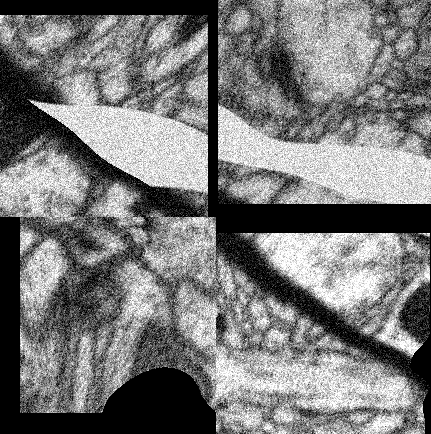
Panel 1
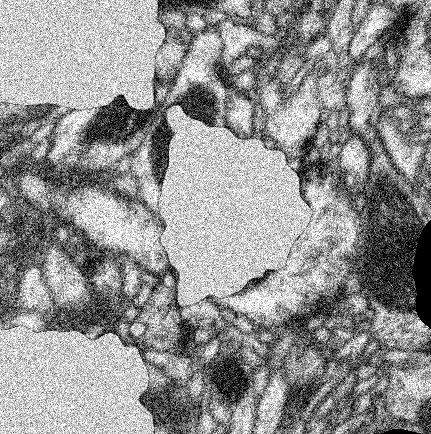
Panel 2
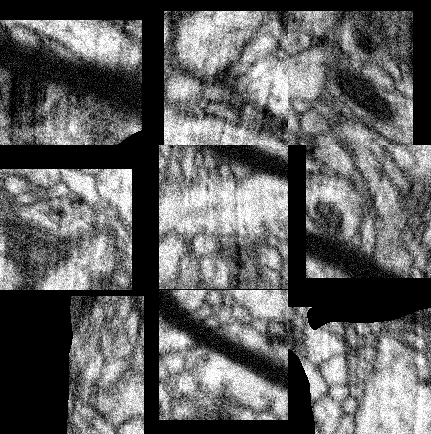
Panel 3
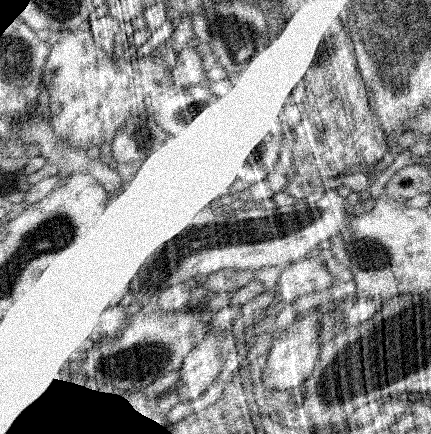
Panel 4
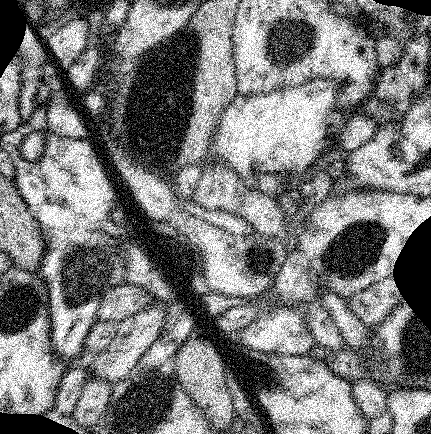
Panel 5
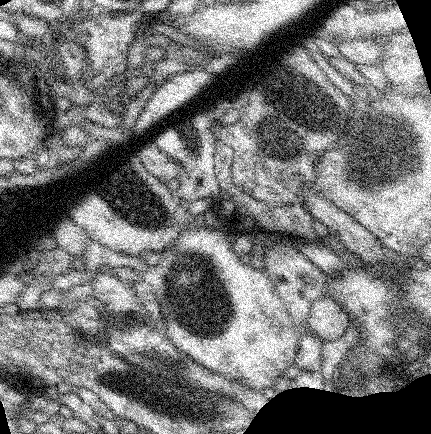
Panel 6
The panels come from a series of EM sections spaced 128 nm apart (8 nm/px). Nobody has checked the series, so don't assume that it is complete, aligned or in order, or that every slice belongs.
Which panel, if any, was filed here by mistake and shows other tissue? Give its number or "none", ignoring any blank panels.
5

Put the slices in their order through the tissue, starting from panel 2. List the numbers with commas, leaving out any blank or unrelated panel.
2, 3, 1, 4, 6

